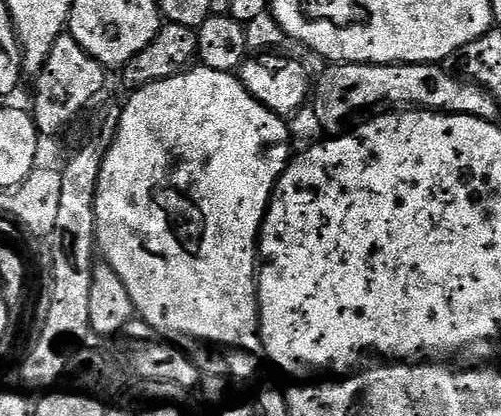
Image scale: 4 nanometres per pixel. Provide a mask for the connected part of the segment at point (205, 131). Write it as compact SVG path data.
M203 65L197 66L197 68L197 71L195 71L195 69L189 69L174 77L170 77L166 81L158 81L154 85L146 85L142 90L131 92L131 94L127 96L129 98L128 104L126 102L123 104L120 113L120 124L116 130L112 148L110 149L110 153L106 153L106 161L102 165L102 173L98 177L98 189L96 190L96 242L103 262L109 263L114 269L114 273L118 273L118 277L122 277L122 285L126 285L126 293L130 293L135 314L139 316L139 318L150 324L151 327L156 330L156 333L164 336L169 343L174 344L175 347L186 352L192 359L192 362L200 368L201 372L209 375L226 375L229 379L237 381L248 381L248 378L259 369L260 359L262 363L262 348L260 346L260 310L258 309L258 301L256 300L260 226L264 223L264 218L268 212L268 203L272 200L272 194L276 191L276 183L280 180L282 173L288 168L290 162L289 124L285 122L281 116L275 115L273 111L262 106L261 103L242 86L239 78L237 78L235 74L226 71L215 71Z

